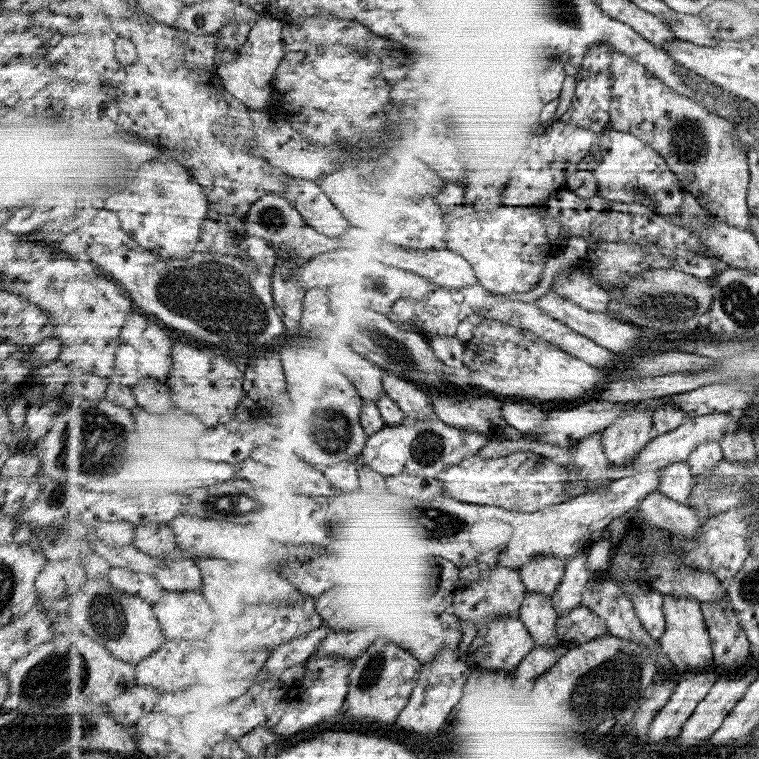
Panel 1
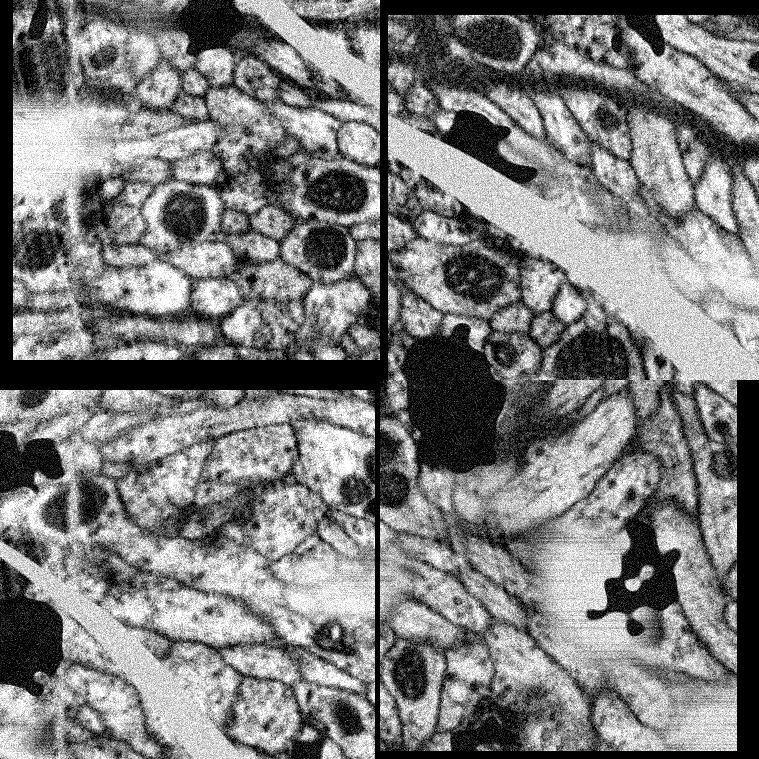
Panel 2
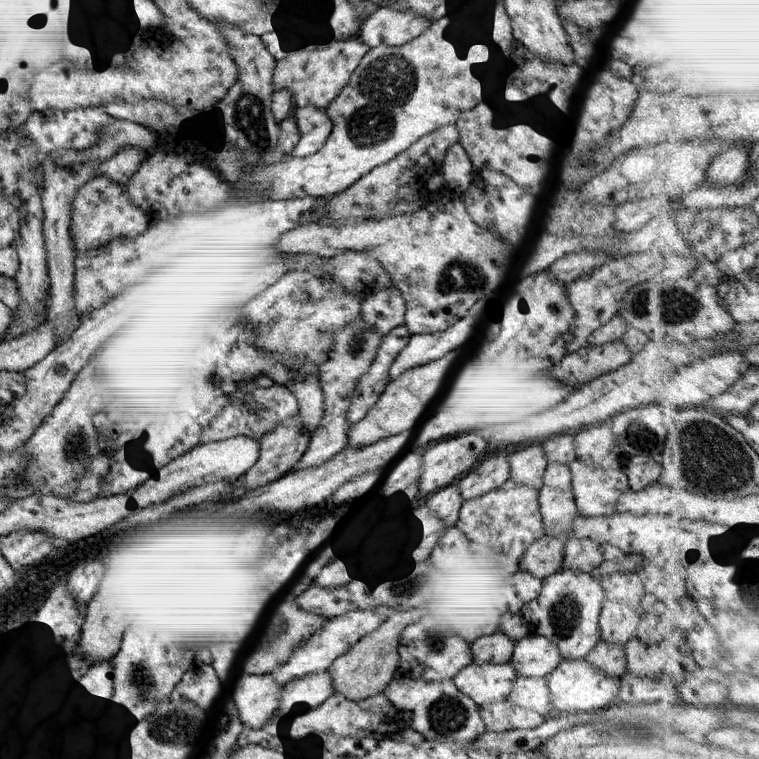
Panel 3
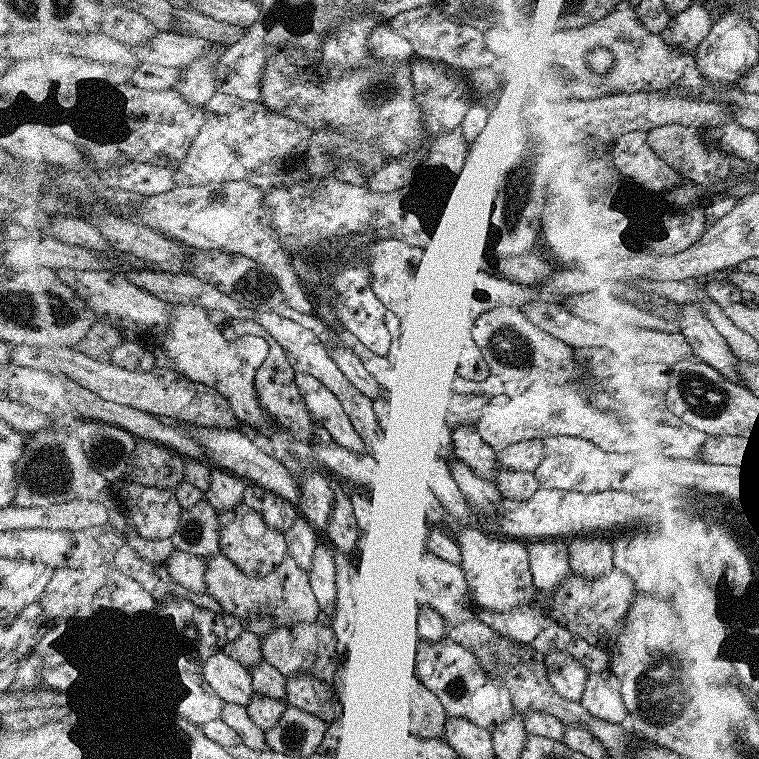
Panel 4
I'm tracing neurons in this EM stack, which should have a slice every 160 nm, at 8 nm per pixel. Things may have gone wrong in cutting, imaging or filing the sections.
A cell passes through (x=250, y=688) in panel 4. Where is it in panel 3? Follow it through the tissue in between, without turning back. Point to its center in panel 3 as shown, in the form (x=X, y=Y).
(x=533, y=656)

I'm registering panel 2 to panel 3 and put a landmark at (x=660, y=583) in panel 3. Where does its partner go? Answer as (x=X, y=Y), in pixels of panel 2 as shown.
(x=84, y=202)

